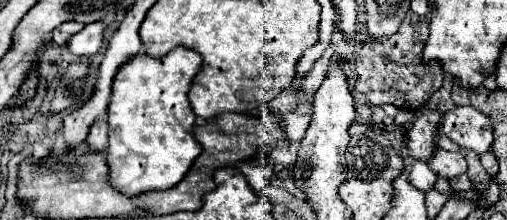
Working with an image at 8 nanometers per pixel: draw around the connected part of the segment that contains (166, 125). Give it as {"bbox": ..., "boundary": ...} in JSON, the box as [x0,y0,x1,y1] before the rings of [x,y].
{"bbox":[107,47,203,197],"boundary":[[[175,47],[157,59],[137,55],[119,69],[113,81],[107,121],[109,183],[119,193],[135,197],[147,191],[171,189],[201,155],[203,149],[193,135],[195,113],[187,97],[197,71],[201,71],[201,55],[187,47]]]}

